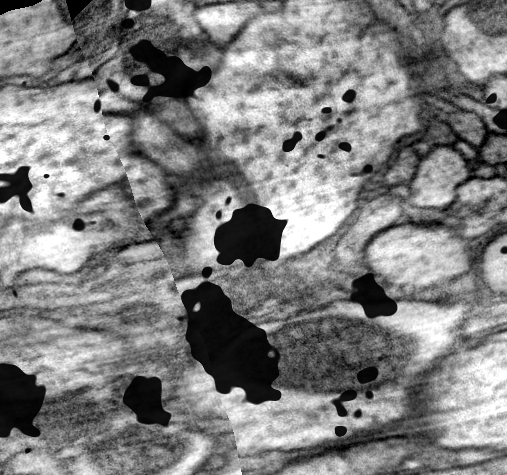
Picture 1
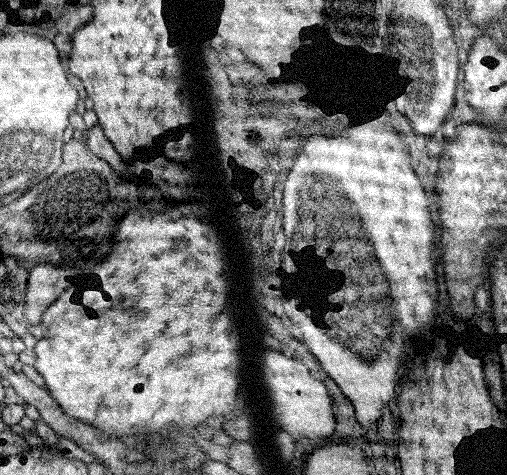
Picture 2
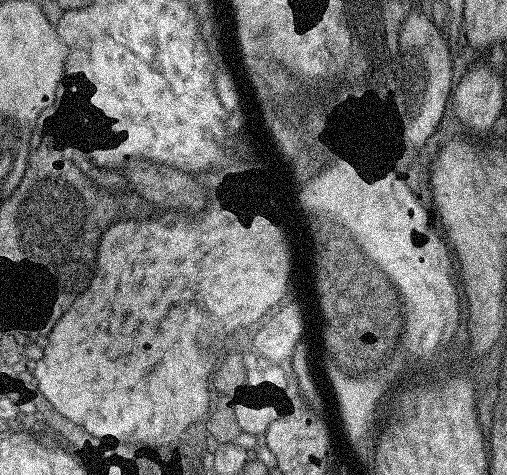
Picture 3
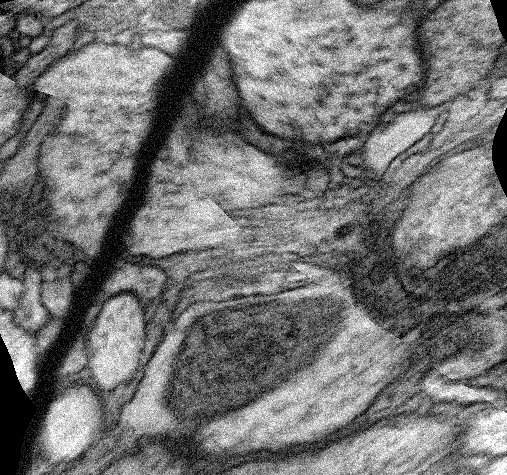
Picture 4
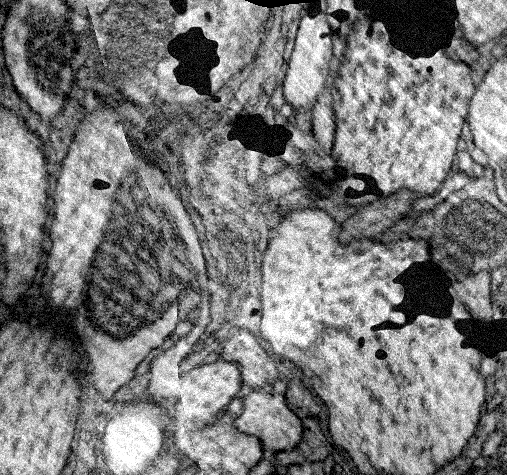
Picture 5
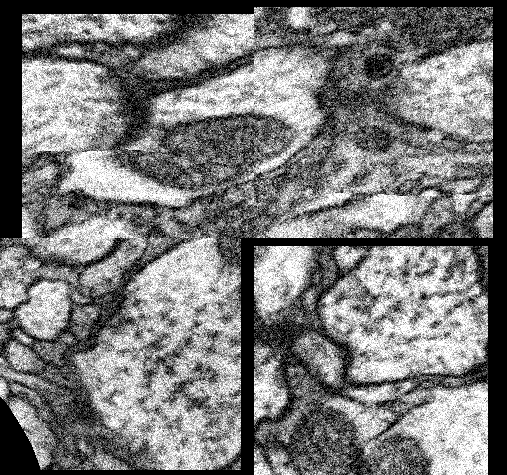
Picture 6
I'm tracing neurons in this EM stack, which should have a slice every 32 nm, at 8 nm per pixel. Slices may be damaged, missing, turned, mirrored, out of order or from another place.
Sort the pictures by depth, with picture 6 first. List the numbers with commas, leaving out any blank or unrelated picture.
6, 1, 2, 4, 5, 3

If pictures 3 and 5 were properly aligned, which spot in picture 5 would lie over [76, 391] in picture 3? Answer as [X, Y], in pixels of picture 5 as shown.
[443, 427]

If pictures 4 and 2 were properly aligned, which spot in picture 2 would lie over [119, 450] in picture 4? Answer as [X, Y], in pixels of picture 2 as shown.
[391, 440]

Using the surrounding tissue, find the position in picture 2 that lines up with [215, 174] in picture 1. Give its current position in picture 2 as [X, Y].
[198, 199]

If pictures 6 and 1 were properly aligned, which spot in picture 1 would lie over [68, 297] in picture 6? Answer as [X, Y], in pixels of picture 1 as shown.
[413, 192]

